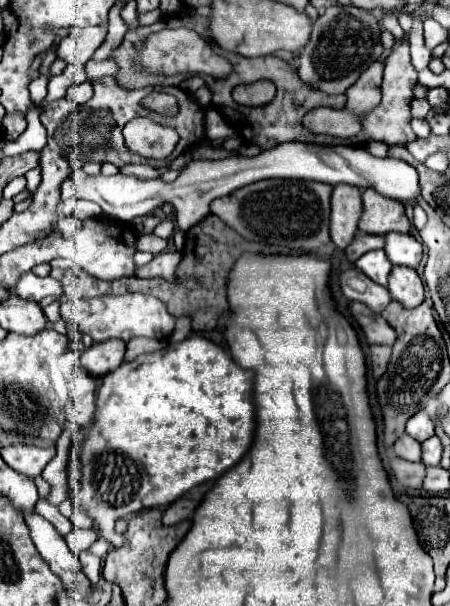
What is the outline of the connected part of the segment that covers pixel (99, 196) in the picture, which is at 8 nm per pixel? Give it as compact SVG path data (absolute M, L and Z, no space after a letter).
M284 142L254 158L224 158L224 160L192 160L174 182L164 180L142 180L134 176L126 176L118 172L116 176L88 176L80 174L80 178L66 178L60 186L62 198L80 198L96 202L102 208L102 214L112 216L122 222L130 222L138 216L146 216L154 212L164 202L170 202L178 214L178 228L188 230L196 226L202 218L210 214L208 206L214 198L222 198L232 194L234 190L266 179L316 180L326 184L350 184L358 188L374 188L376 192L394 198L398 202L416 204L416 196L420 192L416 170L404 160L394 158L376 158L368 154L364 148L354 146L320 146L320 144L304 144L304 142Z

